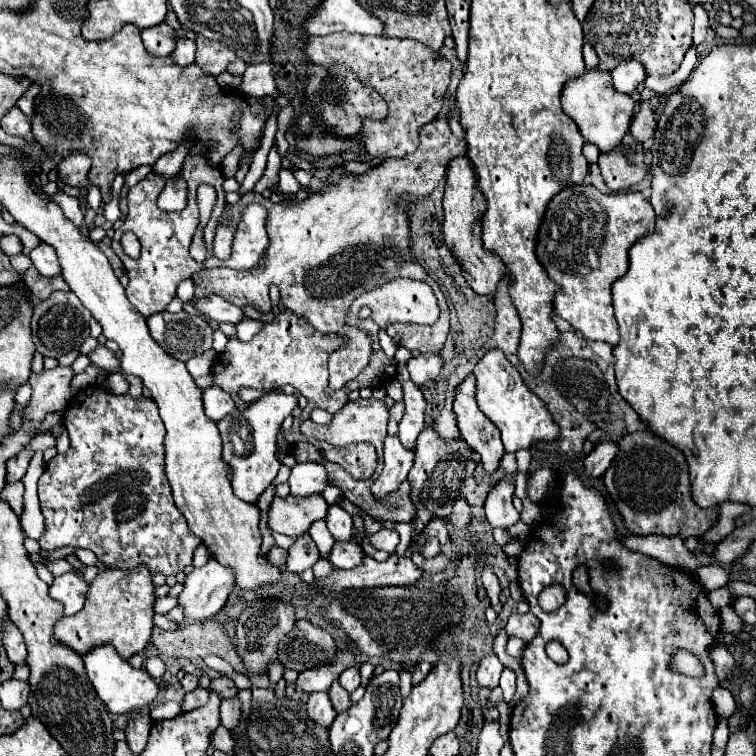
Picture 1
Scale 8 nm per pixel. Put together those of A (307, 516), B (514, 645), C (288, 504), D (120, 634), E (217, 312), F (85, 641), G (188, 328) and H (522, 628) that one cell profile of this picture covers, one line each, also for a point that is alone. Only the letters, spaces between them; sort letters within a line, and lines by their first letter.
A C
B
D F
E
G
H

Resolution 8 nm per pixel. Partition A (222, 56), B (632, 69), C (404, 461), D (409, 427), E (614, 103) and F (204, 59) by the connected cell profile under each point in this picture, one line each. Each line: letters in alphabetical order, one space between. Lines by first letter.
A F
B
C
D
E

